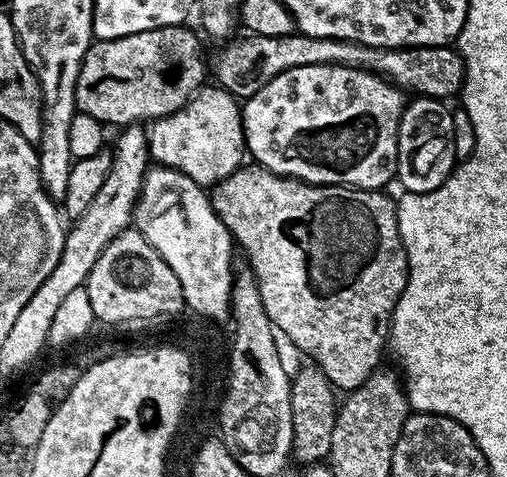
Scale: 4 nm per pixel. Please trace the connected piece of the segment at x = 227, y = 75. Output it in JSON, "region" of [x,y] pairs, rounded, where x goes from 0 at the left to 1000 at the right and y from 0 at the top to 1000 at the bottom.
{"region":[[[578,67],[554,80],[533,75],[481,75],[475,88],[450,84],[426,115],[414,122],[414,155],[428,164],[430,180],[450,189],[467,210],[479,210],[501,201],[517,176],[533,176],[540,159],[564,151],[572,143],[604,143],[604,134],[667,134],[688,138],[708,147],[728,147],[732,155],[744,155],[763,172],[775,172],[791,189],[813,201],[838,205],[866,205],[884,210],[890,197],[905,199],[915,176],[915,128],[907,122],[907,107],[882,96],[793,96],[785,105],[767,105],[761,96],[722,96],[704,88],[682,84],[659,84],[657,80],[613,80],[590,67]]]}

